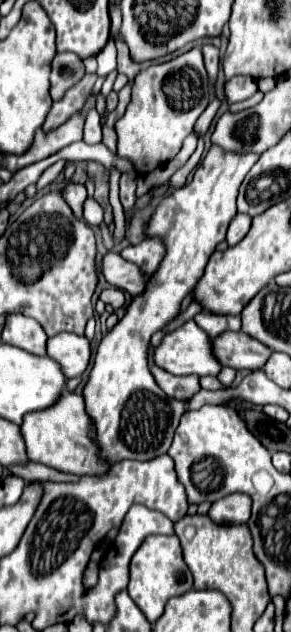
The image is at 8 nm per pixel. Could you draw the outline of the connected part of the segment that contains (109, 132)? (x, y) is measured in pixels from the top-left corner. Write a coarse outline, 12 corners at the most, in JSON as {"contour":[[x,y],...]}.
{"contour":[[113,125],[102,127],[102,143],[116,154],[117,135]]}

